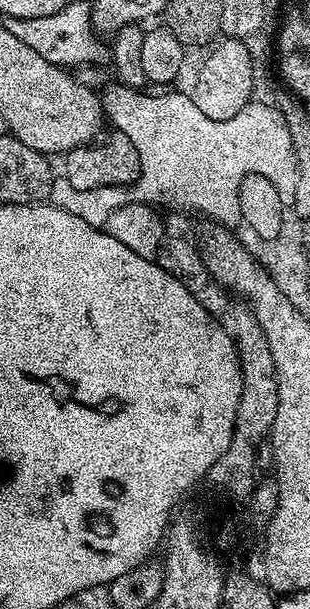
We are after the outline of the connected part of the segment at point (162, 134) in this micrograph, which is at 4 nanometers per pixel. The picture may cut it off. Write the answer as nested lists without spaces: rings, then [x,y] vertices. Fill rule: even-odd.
[[[121,83],[113,84],[102,93],[104,115],[113,130],[126,135],[126,139],[134,143],[134,151],[138,151],[140,160],[140,177],[127,188],[115,185],[81,193],[74,191],[74,187],[70,187],[70,183],[66,180],[53,180],[50,201],[62,211],[70,211],[70,215],[78,215],[78,219],[86,219],[86,223],[103,227],[106,219],[110,219],[110,215],[118,211],[118,207],[127,205],[129,201],[138,201],[142,205],[153,207],[169,205],[172,209],[189,209],[192,213],[201,213],[202,216],[209,217],[217,226],[236,227],[240,221],[239,185],[244,177],[251,174],[265,176],[270,183],[280,181],[280,177],[288,177],[288,185],[284,185],[283,194],[288,196],[293,193],[291,137],[289,131],[284,133],[287,125],[283,119],[274,117],[270,111],[258,111],[257,103],[250,103],[250,111],[242,112],[242,115],[238,115],[238,119],[232,118],[230,133],[218,133],[222,129],[222,122],[208,123],[208,115],[203,115],[202,110],[194,105],[187,92],[137,91]],[[246,117],[260,117],[260,155],[256,155],[256,147],[252,147],[254,135],[248,129],[250,125],[246,123]]]

